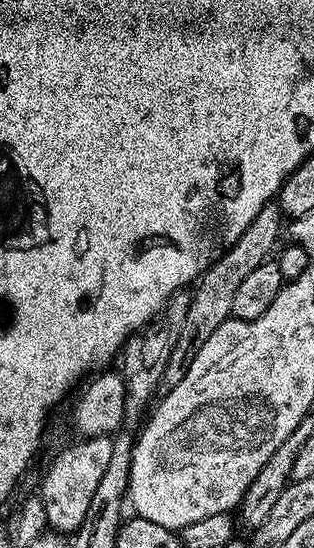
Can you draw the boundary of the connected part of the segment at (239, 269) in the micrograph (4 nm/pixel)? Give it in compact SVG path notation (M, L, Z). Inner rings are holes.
M278 204L266 205L257 213L256 219L242 232L233 247L229 248L203 273L196 282L192 292L189 311L185 311L185 323L181 323L181 336L177 338L177 347L169 355L169 363L165 367L165 375L161 375L159 393L173 391L181 379L185 379L185 371L189 371L189 363L205 347L205 339L221 327L231 317L234 294L241 285L241 280L248 276L260 263L270 258L270 253L283 233L282 210Z

